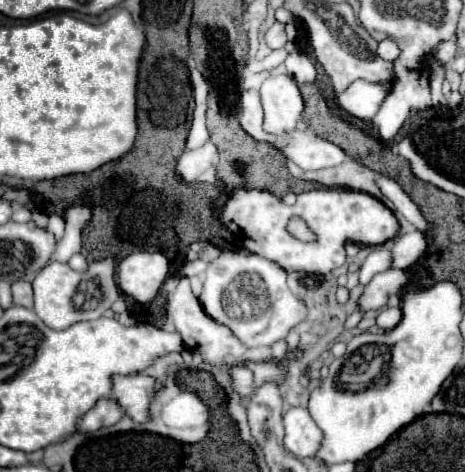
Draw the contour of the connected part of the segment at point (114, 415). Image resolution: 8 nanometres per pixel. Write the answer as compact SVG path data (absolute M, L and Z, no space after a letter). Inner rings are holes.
M103 397L95 403L93 409L85 413L81 431L93 431L99 427L107 427L111 423L117 423L121 417L123 417L123 409L119 407L119 403L111 397Z

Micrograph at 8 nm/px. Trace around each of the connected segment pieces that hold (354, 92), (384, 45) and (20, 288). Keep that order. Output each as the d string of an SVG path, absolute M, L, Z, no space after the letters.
M355 81L343 95L337 95L337 103L361 121L371 121L389 93L389 85Z
M383 39L383 41L379 43L377 55L379 55L381 59L395 61L395 59L397 59L397 55L399 55L399 45L397 45L393 39Z
M29 279L15 281L11 285L11 291L13 291L15 305L21 305L21 307L27 307L27 309L33 307L33 289L31 289L31 281Z

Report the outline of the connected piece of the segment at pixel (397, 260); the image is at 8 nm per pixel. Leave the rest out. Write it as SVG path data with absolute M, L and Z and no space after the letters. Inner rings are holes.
M413 231L413 233L401 235L397 239L395 247L391 249L391 267L393 269L407 269L407 267L411 267L421 257L425 247L427 247L427 241L425 241L423 233Z

